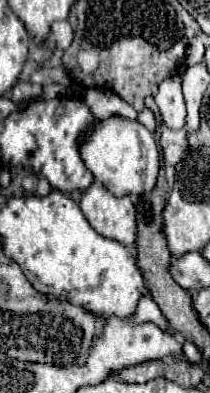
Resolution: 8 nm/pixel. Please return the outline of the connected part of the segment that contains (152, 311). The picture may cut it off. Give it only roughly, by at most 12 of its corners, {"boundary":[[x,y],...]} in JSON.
{"boundary":[[149,295],[139,299],[135,321],[155,321],[167,329],[167,319]]}

